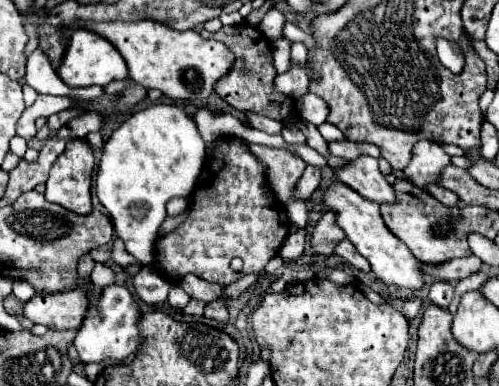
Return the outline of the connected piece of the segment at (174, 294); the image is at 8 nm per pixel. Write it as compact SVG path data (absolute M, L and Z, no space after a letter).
M172 287L170 295L168 295L168 301L170 301L170 305L174 309L184 309L188 305L188 301L190 301L190 295L180 287Z

